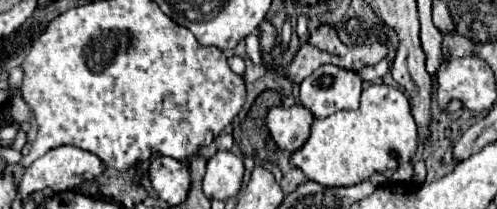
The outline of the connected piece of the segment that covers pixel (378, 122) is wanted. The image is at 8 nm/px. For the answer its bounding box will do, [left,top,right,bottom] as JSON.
[291,84,417,186]

